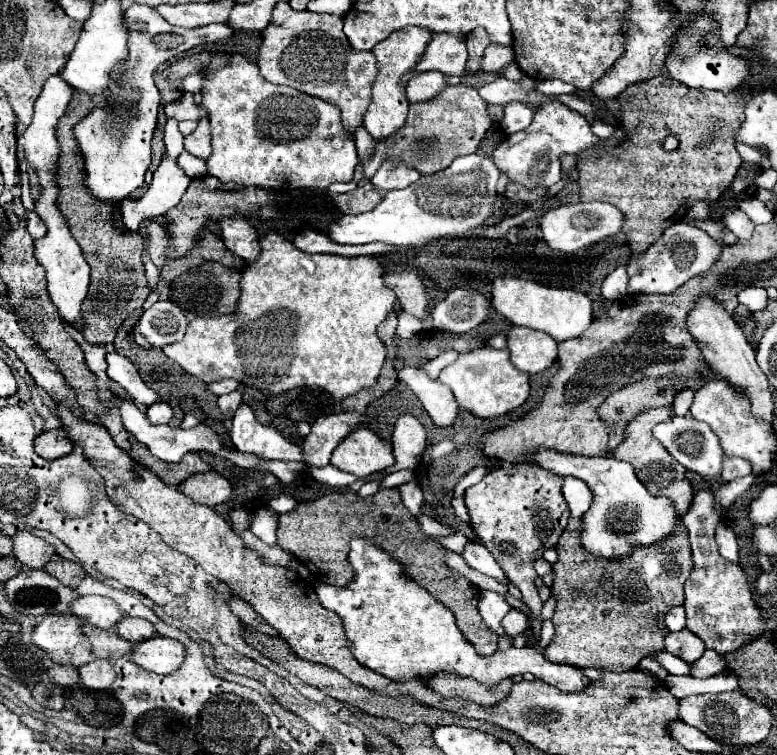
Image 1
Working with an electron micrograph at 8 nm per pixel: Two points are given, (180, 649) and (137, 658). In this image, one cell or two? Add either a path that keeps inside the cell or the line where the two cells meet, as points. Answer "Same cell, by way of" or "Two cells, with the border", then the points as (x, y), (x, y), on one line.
Same cell, by way of (178, 649), (166, 656)

